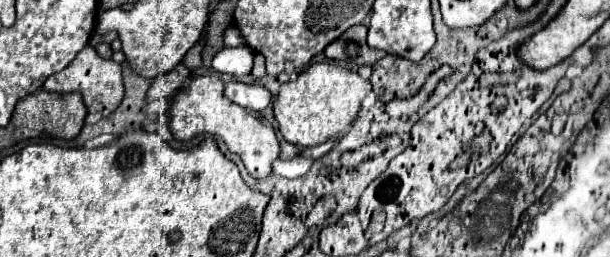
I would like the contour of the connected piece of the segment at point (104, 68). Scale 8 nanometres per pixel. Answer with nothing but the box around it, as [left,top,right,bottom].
[43,45,123,117]

